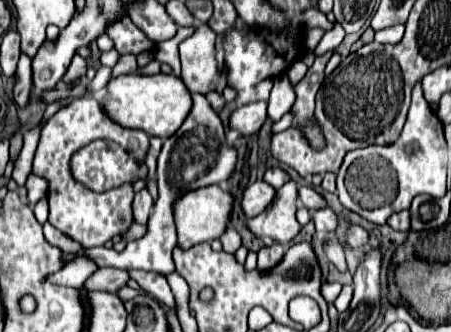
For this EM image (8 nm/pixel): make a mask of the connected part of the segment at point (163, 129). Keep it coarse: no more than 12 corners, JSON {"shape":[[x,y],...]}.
{"shape":[[173,74],[109,80],[105,114],[169,138],[191,110]]}

